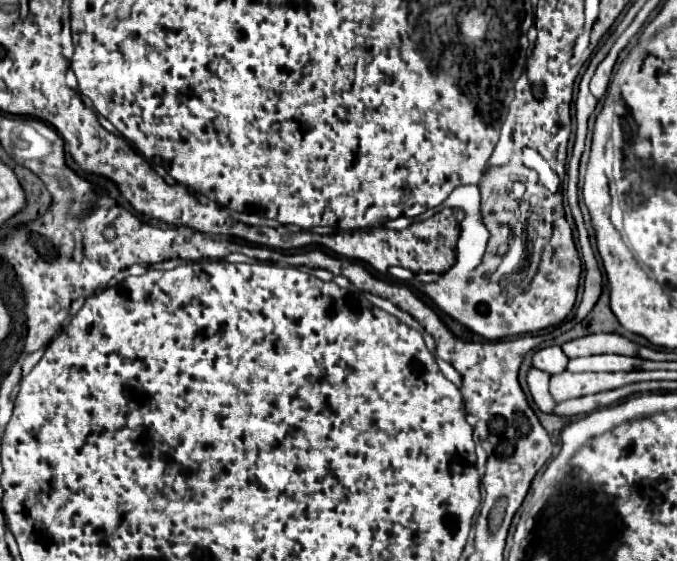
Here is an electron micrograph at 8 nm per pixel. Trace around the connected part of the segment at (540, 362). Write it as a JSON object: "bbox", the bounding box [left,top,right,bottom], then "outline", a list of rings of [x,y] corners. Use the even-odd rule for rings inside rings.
{"bbox":[533,345,569,375],"outline":[[[559,345],[539,349],[533,355],[533,367],[541,369],[541,371],[547,371],[551,375],[563,373],[567,369],[567,363],[569,363],[569,357],[563,353],[563,349]]]}

